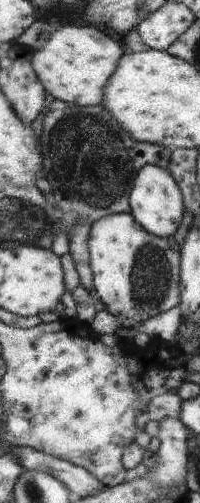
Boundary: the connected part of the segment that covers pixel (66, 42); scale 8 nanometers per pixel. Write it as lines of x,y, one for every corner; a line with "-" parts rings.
65,24
51,33
42,46
32,49
31,66
45,92
53,98
79,106
103,104
106,80
117,68
123,50
118,42
105,35
97,26

